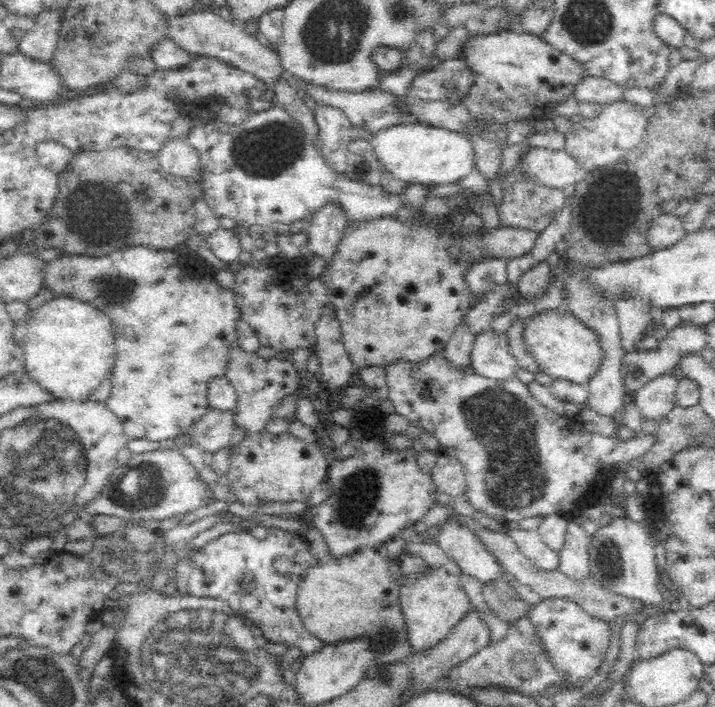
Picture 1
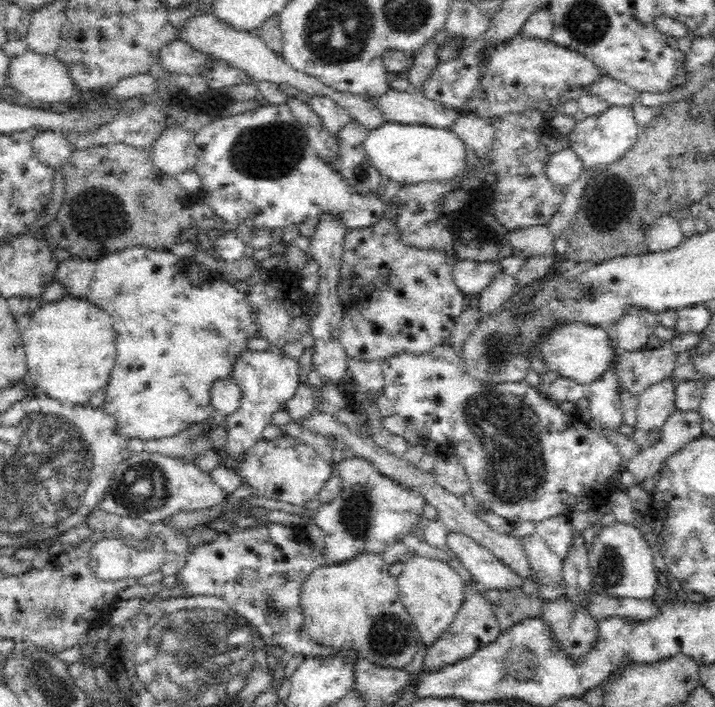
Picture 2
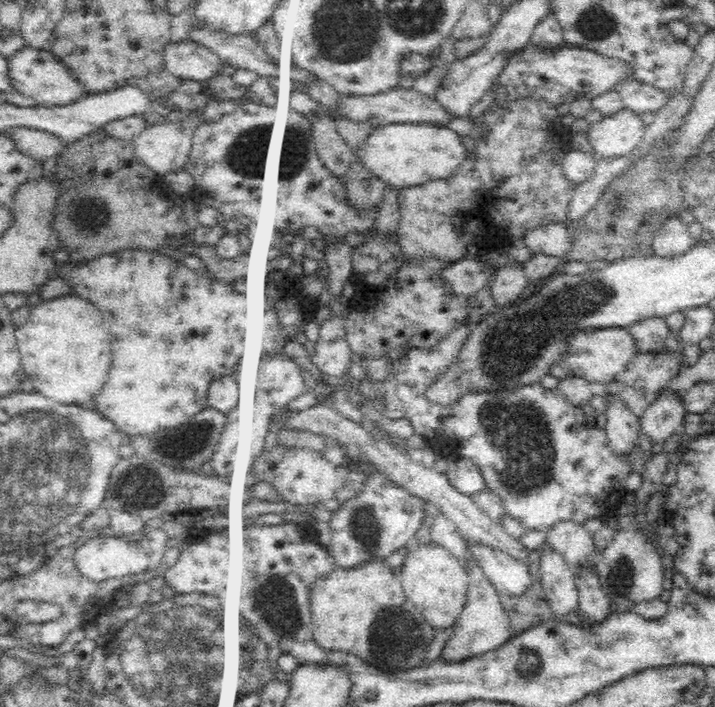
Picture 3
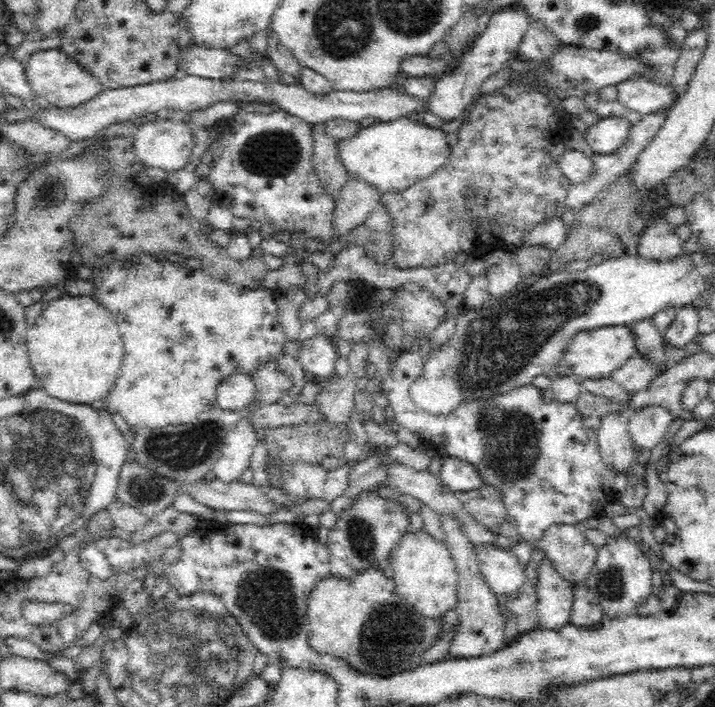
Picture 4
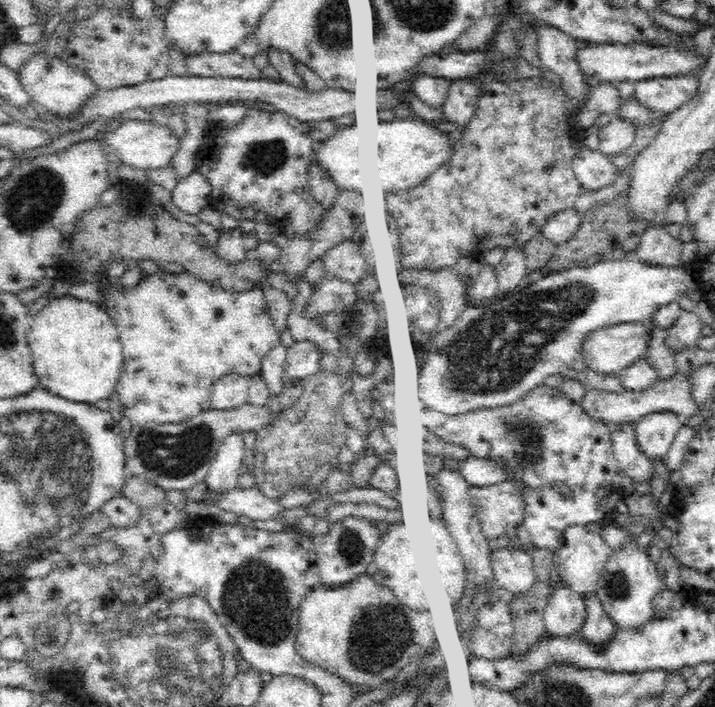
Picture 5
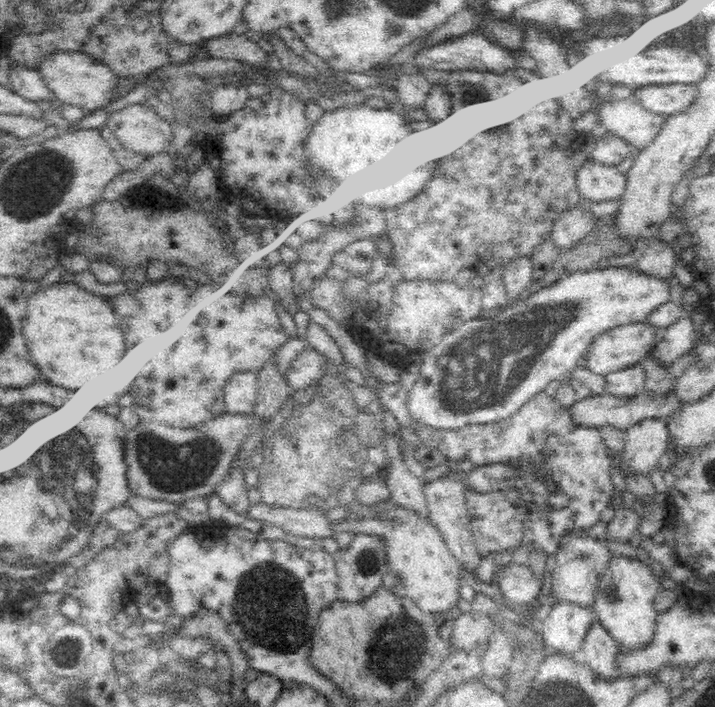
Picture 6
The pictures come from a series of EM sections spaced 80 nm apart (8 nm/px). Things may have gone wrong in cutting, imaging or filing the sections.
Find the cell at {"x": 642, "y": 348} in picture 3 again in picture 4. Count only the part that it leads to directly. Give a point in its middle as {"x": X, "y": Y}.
{"x": 651, "y": 347}

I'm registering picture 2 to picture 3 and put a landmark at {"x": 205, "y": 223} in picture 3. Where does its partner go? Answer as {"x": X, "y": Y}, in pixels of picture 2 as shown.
{"x": 213, "y": 224}

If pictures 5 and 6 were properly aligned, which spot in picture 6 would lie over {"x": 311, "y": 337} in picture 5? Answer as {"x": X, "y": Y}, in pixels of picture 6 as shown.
{"x": 323, "y": 337}

